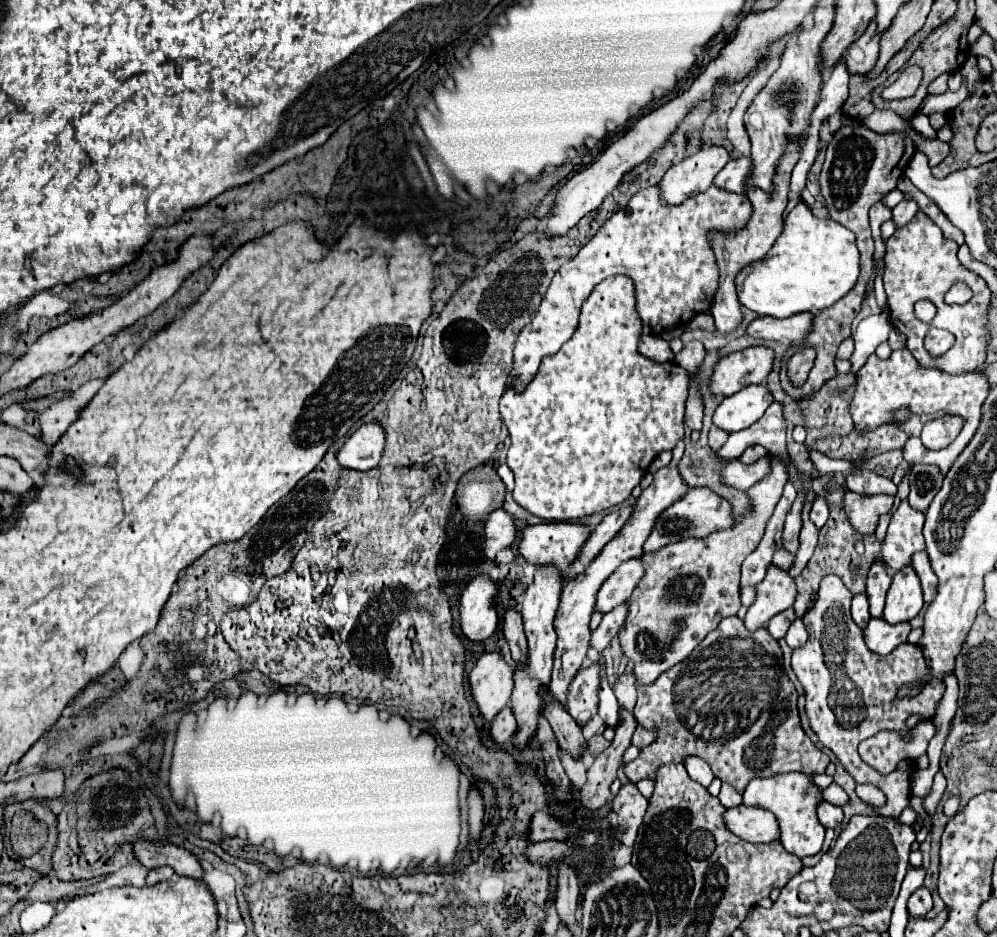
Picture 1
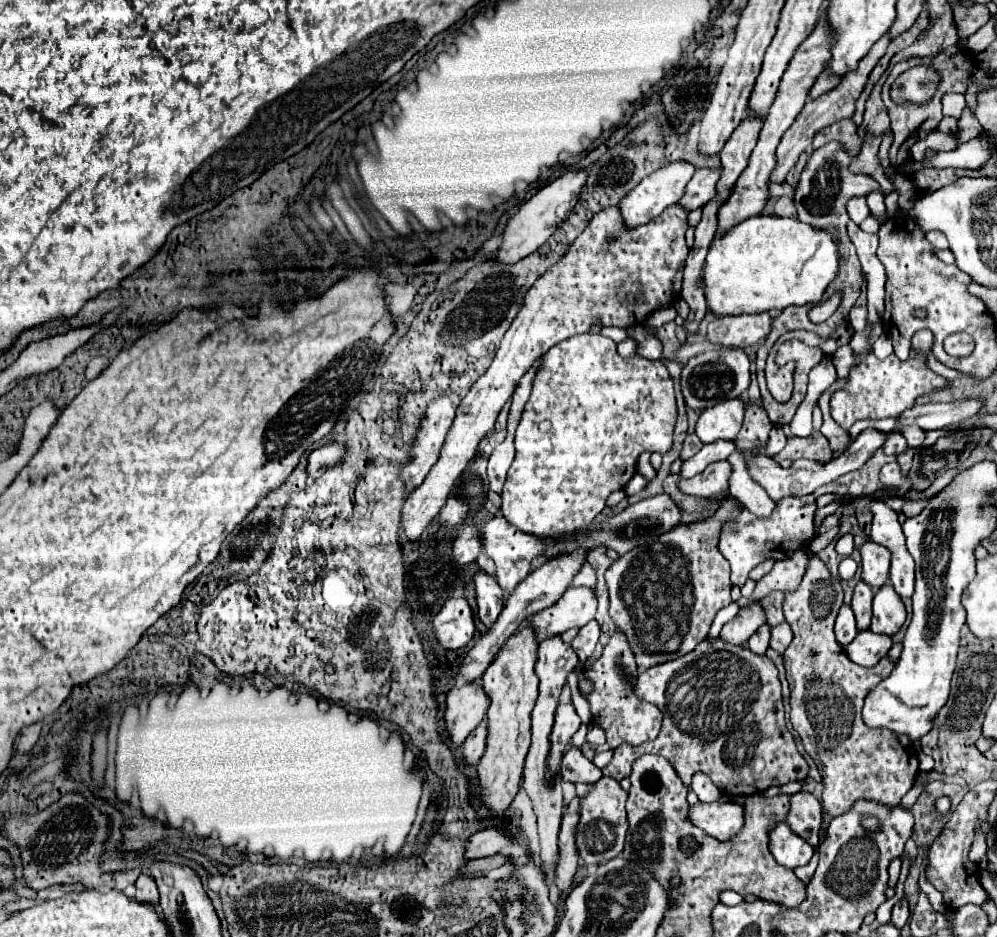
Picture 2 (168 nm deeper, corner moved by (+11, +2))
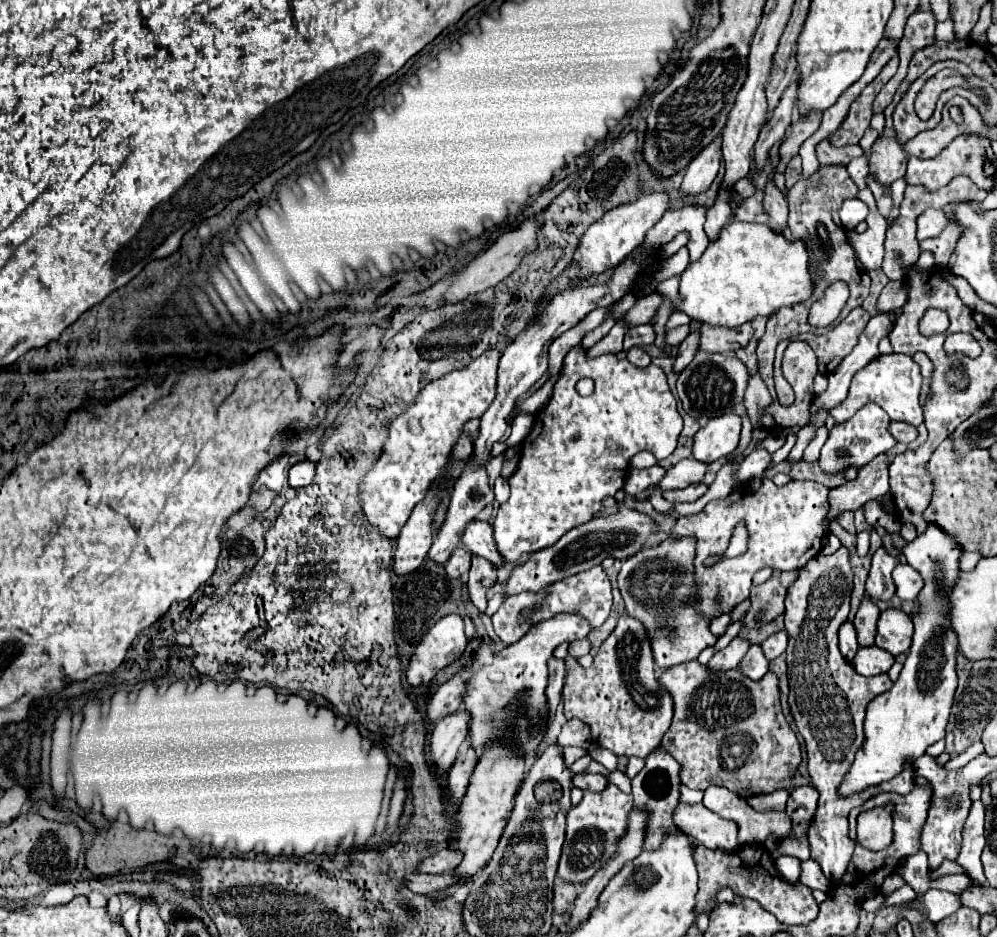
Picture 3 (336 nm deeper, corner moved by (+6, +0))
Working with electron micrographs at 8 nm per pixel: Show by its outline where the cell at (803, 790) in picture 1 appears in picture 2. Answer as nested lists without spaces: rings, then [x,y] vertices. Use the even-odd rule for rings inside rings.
[[[784,821],[778,823],[774,833],[770,833],[770,851],[774,859],[786,869],[802,867],[814,855],[814,849],[804,839],[794,835]]]

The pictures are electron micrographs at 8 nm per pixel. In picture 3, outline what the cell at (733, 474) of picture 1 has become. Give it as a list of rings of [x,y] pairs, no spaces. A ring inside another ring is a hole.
[[[693,483],[693,485],[689,485],[689,487],[685,487],[685,489],[669,489],[669,491],[665,491],[663,495],[665,495],[667,501],[675,503],[675,501],[695,501],[695,499],[699,499],[705,491],[707,491],[707,485],[705,485],[705,483],[697,483],[697,485]]]

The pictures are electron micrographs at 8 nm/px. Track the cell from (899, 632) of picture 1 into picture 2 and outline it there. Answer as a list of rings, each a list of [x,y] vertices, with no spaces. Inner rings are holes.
[[[860,631],[856,639],[846,647],[846,655],[852,657],[856,665],[870,667],[876,665],[892,647],[892,639],[886,635],[876,635],[872,631]]]

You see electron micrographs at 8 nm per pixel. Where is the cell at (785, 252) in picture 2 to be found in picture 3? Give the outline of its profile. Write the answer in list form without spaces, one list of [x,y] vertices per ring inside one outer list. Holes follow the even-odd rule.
[[[731,221],[719,233],[719,239],[709,243],[699,261],[689,263],[681,273],[679,293],[683,295],[683,303],[677,307],[685,311],[691,319],[699,319],[709,325],[725,325],[737,327],[745,321],[755,319],[757,315],[773,315],[777,309],[785,305],[797,305],[807,301],[815,291],[815,283],[809,271],[809,251],[803,239],[787,239],[783,233],[773,231],[769,225],[759,223],[741,223]]]

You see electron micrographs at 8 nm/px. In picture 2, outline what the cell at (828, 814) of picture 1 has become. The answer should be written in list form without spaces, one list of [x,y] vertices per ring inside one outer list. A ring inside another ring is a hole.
[[[798,791],[792,795],[790,811],[784,821],[788,821],[788,827],[794,829],[798,837],[804,837],[804,841],[808,841],[812,847],[820,843],[818,829],[822,823],[822,805],[812,793]]]

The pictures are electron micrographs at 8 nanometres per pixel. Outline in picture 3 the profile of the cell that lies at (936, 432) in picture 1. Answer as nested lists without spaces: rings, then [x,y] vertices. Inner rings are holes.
[[[891,421],[889,425],[889,433],[903,445],[909,445],[911,441],[917,439],[917,427],[909,425],[909,423],[897,423],[897,421]]]

